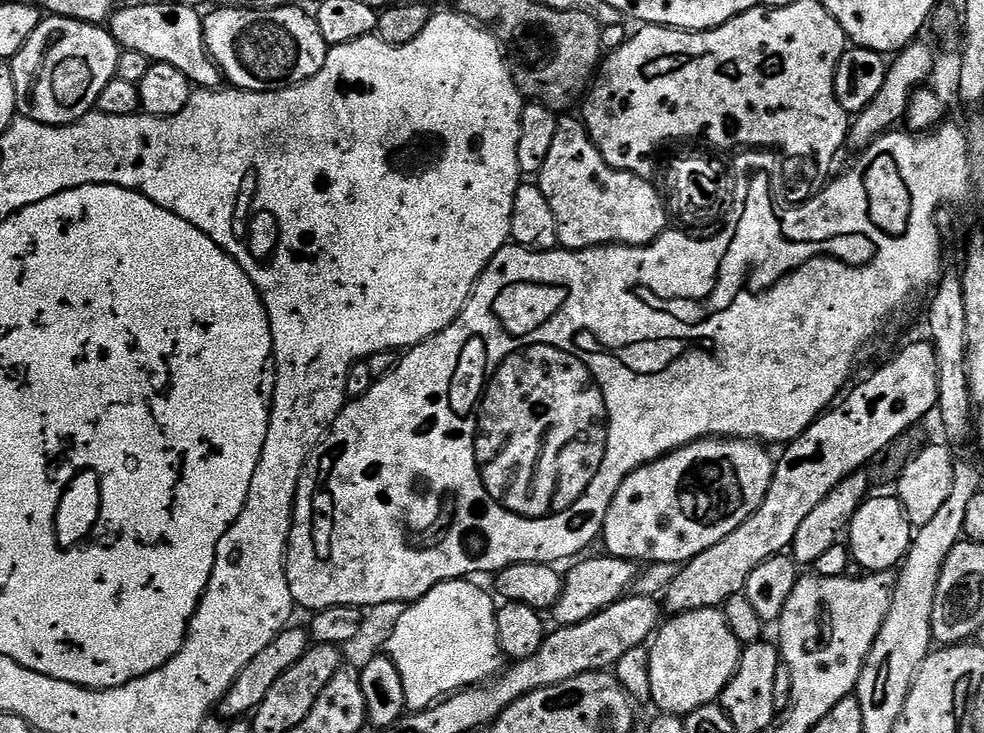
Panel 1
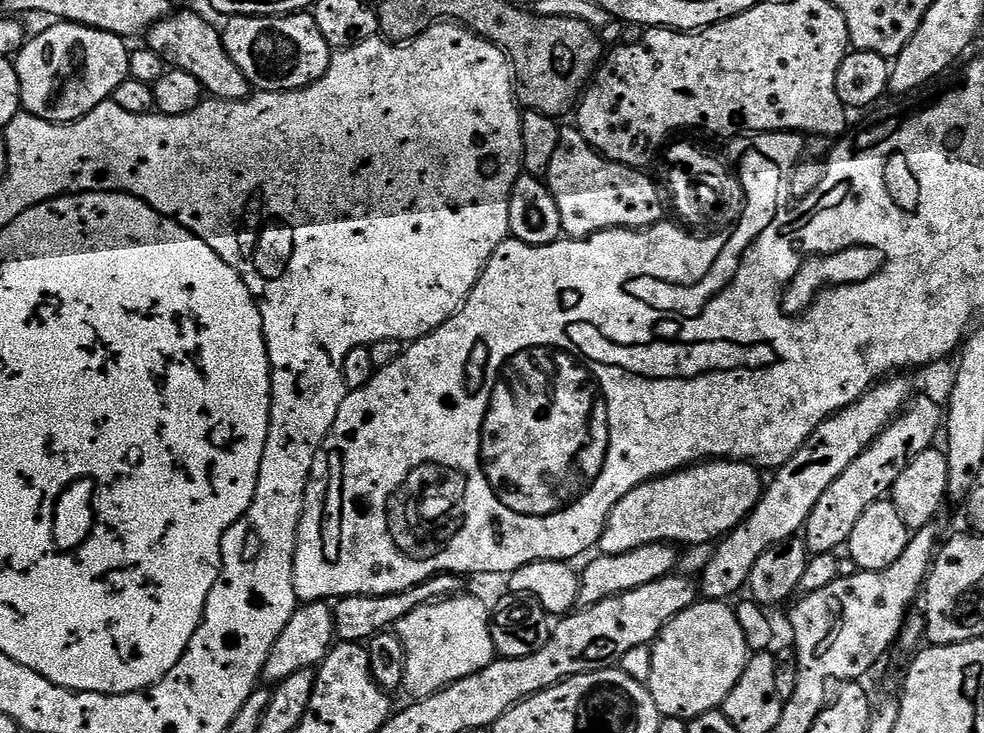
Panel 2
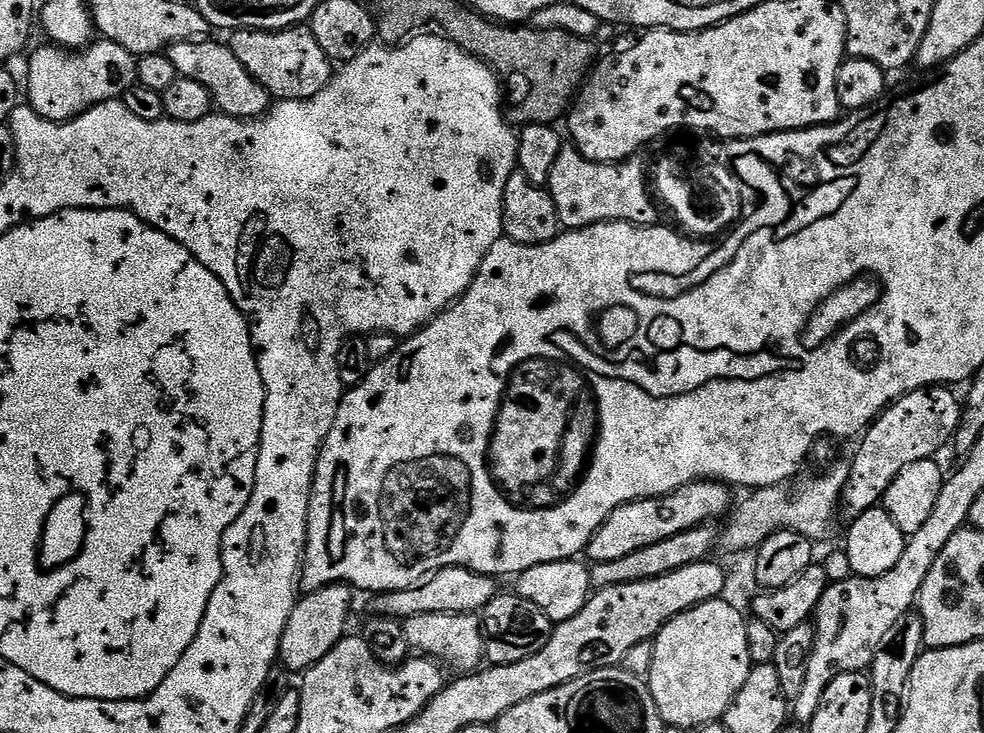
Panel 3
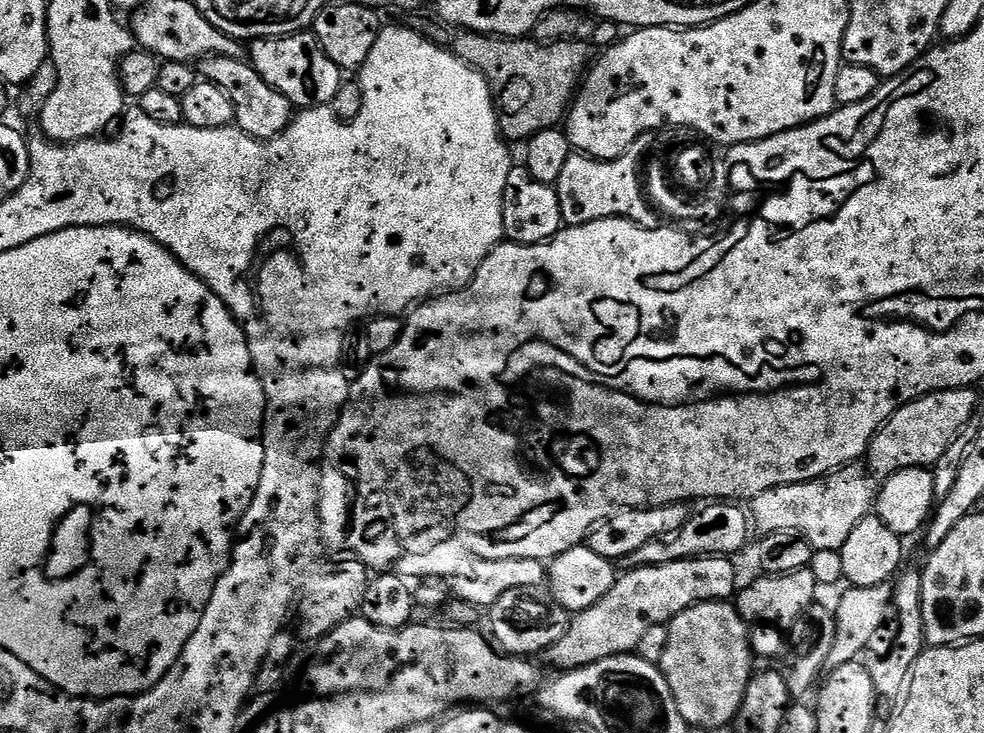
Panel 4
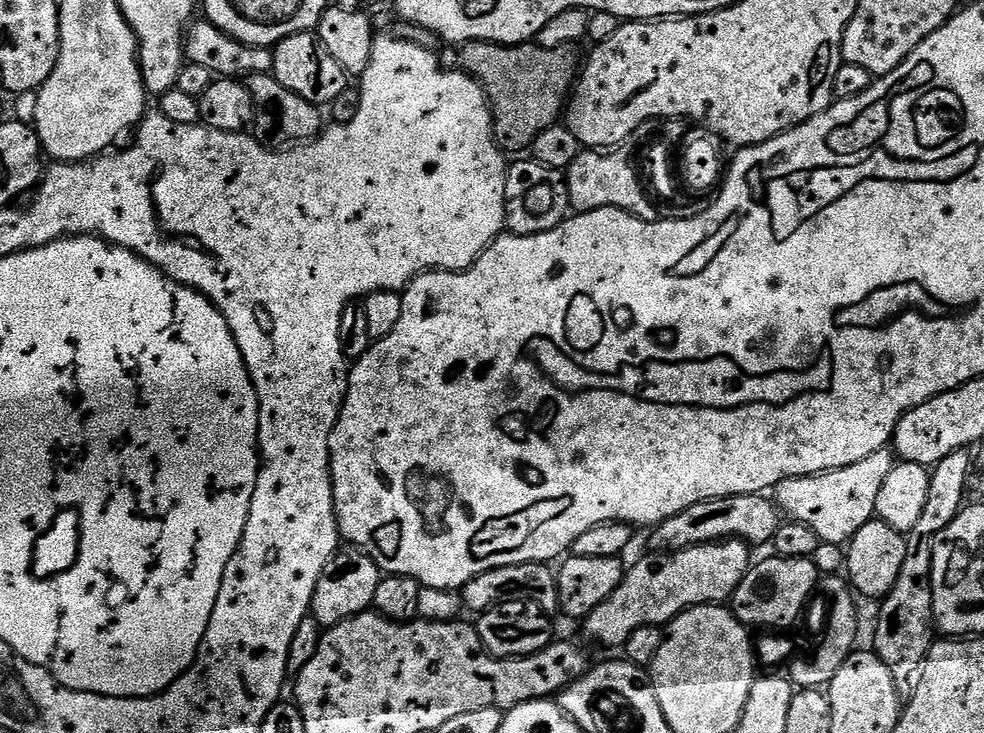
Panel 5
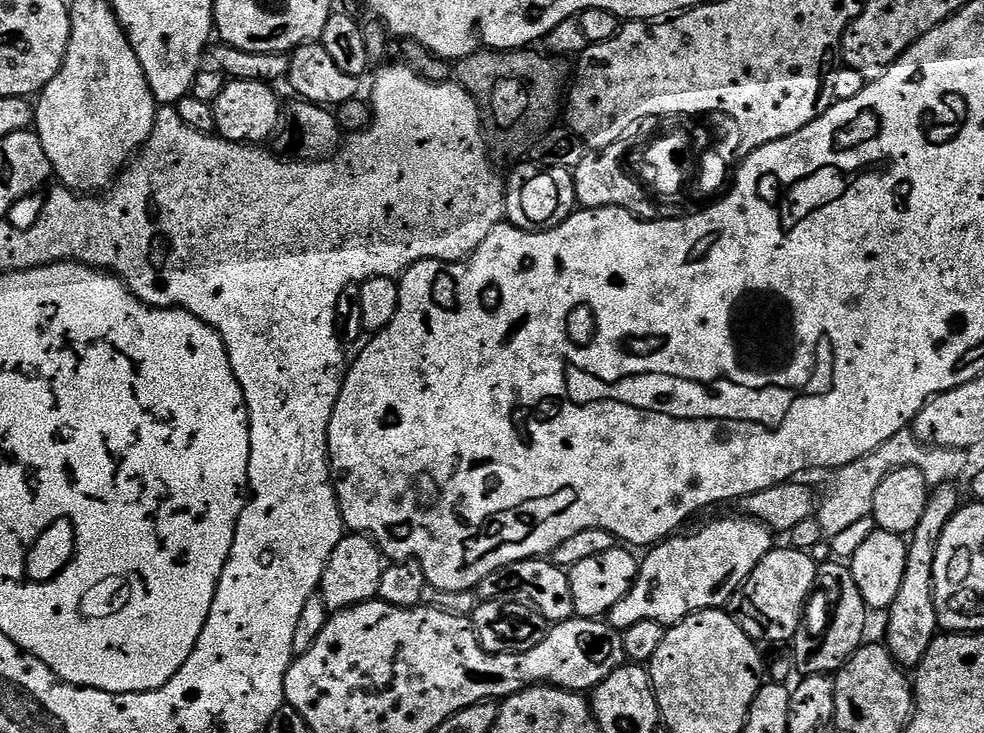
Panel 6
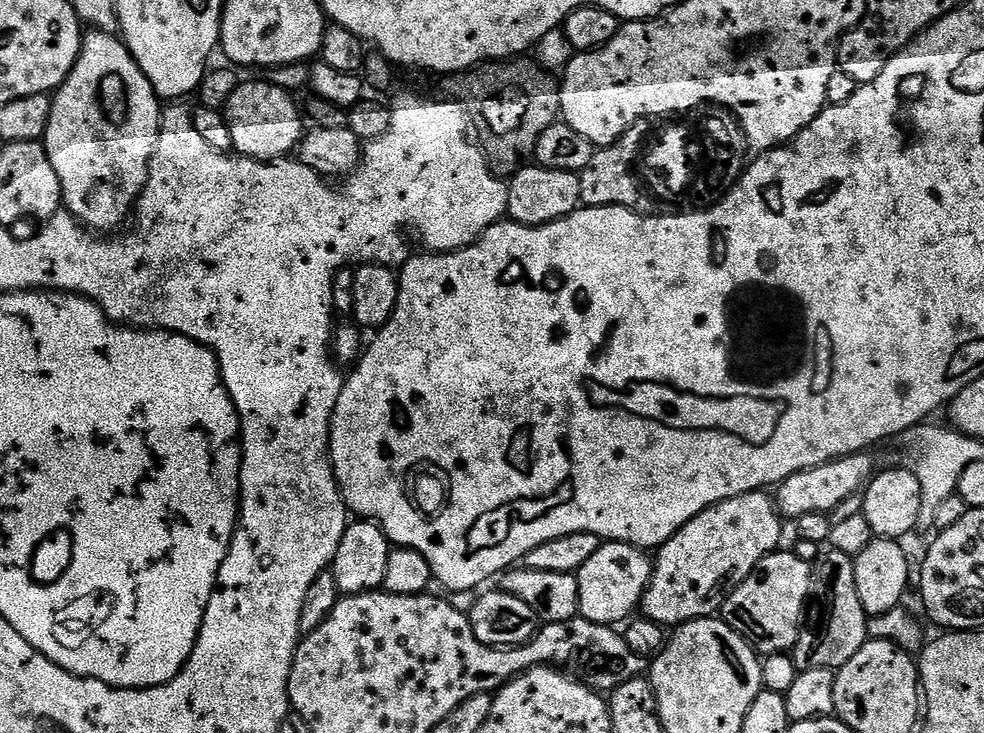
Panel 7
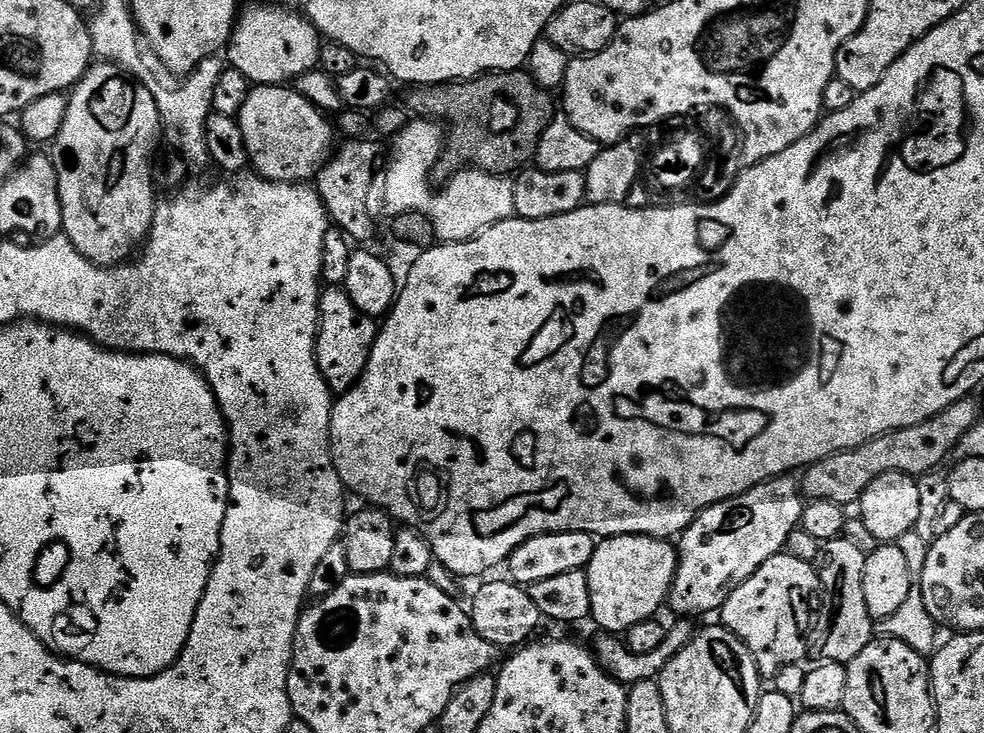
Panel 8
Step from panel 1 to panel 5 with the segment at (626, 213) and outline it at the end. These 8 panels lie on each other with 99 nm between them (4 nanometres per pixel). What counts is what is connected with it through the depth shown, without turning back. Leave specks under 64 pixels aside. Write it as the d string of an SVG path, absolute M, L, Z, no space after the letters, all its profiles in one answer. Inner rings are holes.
M621 146L615 150L584 150L578 158L574 158L574 162L566 169L566 179L568 181L568 202L573 213L579 214L582 212L593 212L594 210L602 210L603 208L620 208L623 212L629 212L632 216L637 216L642 222L650 222L651 224L655 222L658 218L658 212L654 205L648 201L649 193L646 191L644 193L644 188L640 185L640 180L636 177L636 172L632 169L632 152L628 149L628 146Z

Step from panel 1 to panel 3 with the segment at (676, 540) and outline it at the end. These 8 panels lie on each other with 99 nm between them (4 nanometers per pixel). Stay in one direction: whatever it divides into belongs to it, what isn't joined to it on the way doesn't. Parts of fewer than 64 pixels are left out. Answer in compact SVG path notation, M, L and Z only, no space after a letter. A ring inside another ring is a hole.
M698 480L668 496L635 500L618 506L592 536L586 549L587 559L592 564L614 562L618 558L626 558L626 554L634 554L634 550L654 546L654 542L662 542L662 538L674 538L674 534L682 534L699 524L719 521L719 516L727 517L733 507L732 492L733 489L723 482Z

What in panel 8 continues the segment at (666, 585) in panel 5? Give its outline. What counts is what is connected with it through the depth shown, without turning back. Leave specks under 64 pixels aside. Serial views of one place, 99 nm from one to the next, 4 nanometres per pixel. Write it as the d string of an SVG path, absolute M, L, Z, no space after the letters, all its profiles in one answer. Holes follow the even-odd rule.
M791 475L778 476L775 480L767 480L766 483L754 486L734 498L711 504L703 512L698 513L695 522L687 530L680 533L676 573L666 601L667 607L669 609L672 607L677 612L675 614L677 617L697 618L696 616L704 616L707 612L719 613L724 607L726 598L730 598L733 590L742 586L742 582L746 582L746 578L750 578L750 574L754 574L758 566L785 551L791 532L800 528L802 510L806 503L801 485L797 481L795 484L792 479Z

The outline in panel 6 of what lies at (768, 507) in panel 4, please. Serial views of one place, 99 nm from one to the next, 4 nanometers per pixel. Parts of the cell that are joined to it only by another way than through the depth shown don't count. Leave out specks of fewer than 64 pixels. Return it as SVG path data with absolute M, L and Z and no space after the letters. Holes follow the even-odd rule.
M911 430L894 434L894 438L882 442L882 446L878 446L875 452L866 454L831 473L832 481L829 482L824 496L822 492L819 497L814 518L822 526L825 537L840 536L871 517L874 494L878 486L882 486L882 478L886 478L886 474L899 468L917 468L930 486L951 484L959 481L959 476L968 464L968 456L967 451L959 448L933 448L923 444Z

